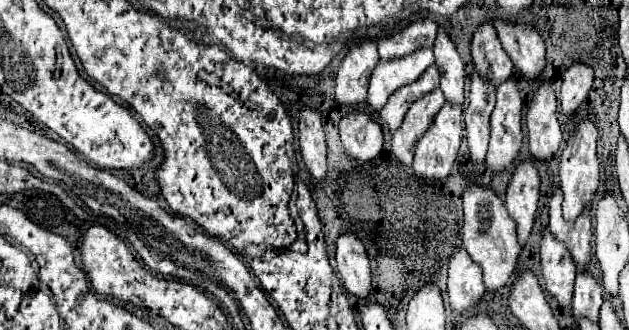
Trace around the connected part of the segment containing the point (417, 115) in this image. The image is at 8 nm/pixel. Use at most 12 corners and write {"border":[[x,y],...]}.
{"border":[[442,90],[418,98],[392,134],[392,154],[412,164],[414,146],[444,104]]}

